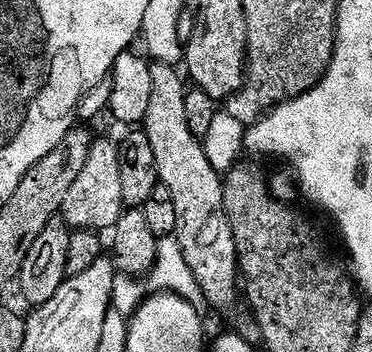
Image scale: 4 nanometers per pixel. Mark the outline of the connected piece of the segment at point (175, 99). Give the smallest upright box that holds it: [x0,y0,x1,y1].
[143,62,239,310]

